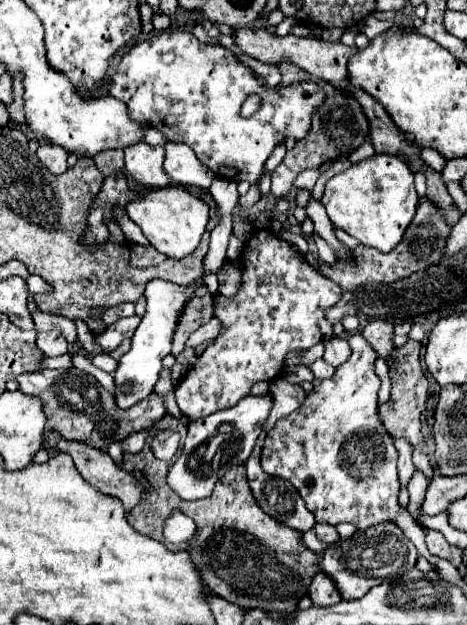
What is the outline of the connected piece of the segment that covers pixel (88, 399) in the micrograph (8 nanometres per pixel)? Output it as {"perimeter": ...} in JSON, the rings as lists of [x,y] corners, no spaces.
{"perimeter":[[[41,370],[33,374],[21,374],[17,378],[19,390],[27,392],[29,396],[35,396],[43,400],[45,404],[45,414],[47,414],[47,428],[57,432],[59,436],[67,440],[81,440],[87,442],[95,448],[107,448],[107,444],[115,440],[127,438],[131,432],[143,430],[155,420],[165,416],[165,404],[163,396],[153,392],[153,396],[141,400],[141,404],[121,410],[111,394],[93,378],[91,374],[83,370]]]}

